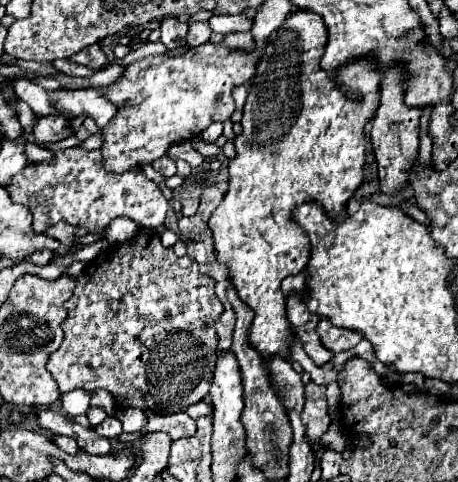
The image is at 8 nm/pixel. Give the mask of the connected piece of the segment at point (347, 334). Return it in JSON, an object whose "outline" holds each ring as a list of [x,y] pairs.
{"outline":[[[320,321],[318,323],[318,335],[320,341],[326,349],[334,351],[334,353],[342,353],[352,349],[354,345],[358,345],[362,341],[362,335],[358,331],[348,331],[348,329],[338,329],[334,327],[330,321]]]}

